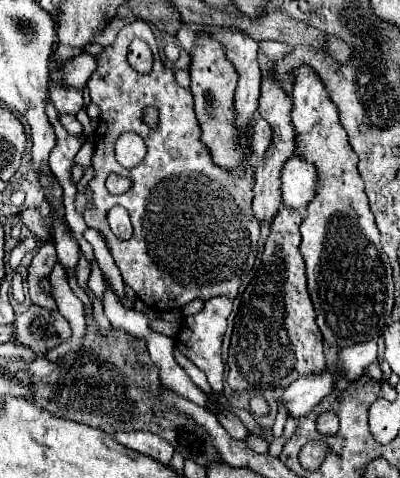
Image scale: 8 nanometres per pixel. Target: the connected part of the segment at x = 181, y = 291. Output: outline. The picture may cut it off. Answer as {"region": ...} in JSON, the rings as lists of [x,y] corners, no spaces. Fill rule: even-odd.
{"region":[[[134,21],[134,23],[128,23],[126,27],[122,27],[116,41],[112,45],[104,47],[100,55],[96,55],[96,63],[98,63],[98,67],[92,73],[92,77],[88,79],[88,89],[90,89],[92,101],[102,109],[102,115],[98,121],[98,129],[94,133],[96,141],[94,141],[94,155],[92,155],[94,177],[90,179],[90,189],[94,193],[94,209],[88,205],[88,209],[84,213],[84,221],[90,221],[90,227],[94,227],[94,229],[102,229],[104,237],[110,241],[112,257],[122,273],[124,283],[130,285],[136,291],[136,297],[142,299],[150,309],[158,309],[158,311],[182,309],[192,299],[206,299],[204,309],[200,313],[184,317],[182,329],[178,331],[178,347],[184,355],[186,355],[186,351],[220,351],[222,337],[226,331],[226,319],[232,311],[230,299],[236,297],[240,279],[246,271],[252,269],[256,253],[258,253],[260,223],[258,223],[256,215],[252,213],[254,167],[248,163],[248,157],[246,157],[246,173],[244,173],[244,177],[236,177],[236,175],[230,175],[230,171],[220,171],[220,167],[216,167],[212,163],[204,143],[198,137],[200,127],[198,127],[198,121],[194,115],[190,89],[180,87],[174,79],[172,69],[160,61],[154,35],[150,33],[148,25],[142,25],[142,21]],[[132,39],[144,39],[150,45],[152,55],[156,57],[150,73],[138,73],[126,61],[126,51],[128,51],[128,45],[132,43]],[[150,105],[154,105],[158,111],[162,111],[156,127],[148,127],[142,119],[144,109]],[[124,131],[134,131],[140,137],[144,137],[148,143],[146,159],[140,165],[136,165],[134,169],[126,169],[114,159],[114,143]],[[108,173],[128,175],[134,181],[132,189],[122,195],[110,195],[104,185]],[[114,205],[122,205],[130,213],[130,219],[134,225],[134,235],[128,241],[118,239],[108,227],[106,215]]]}

